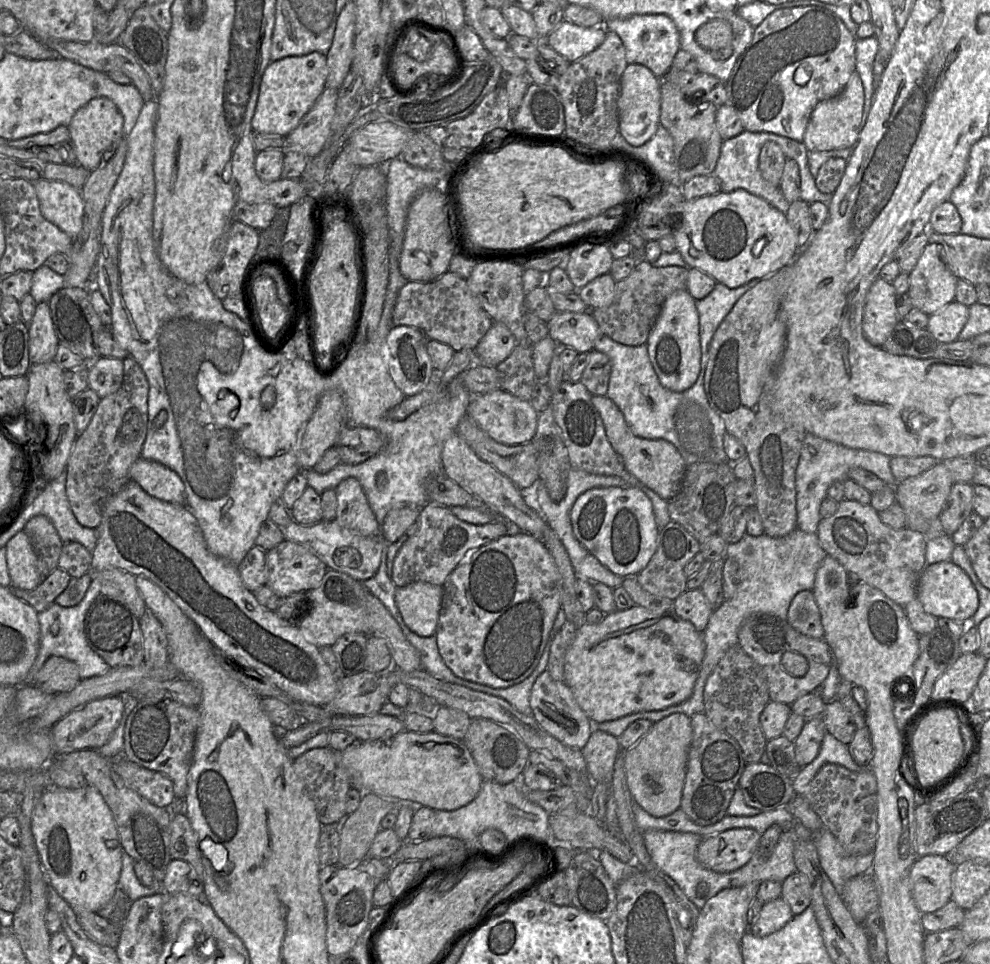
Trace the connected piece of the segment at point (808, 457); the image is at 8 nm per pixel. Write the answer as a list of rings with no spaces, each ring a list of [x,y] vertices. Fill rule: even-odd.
[[[807,434],[796,470],[797,527],[806,533],[817,533],[818,526],[823,519],[820,513],[821,504],[827,497],[829,487],[835,481],[847,479],[848,472],[852,468],[863,468],[875,474],[887,485],[896,485],[898,482],[891,472],[890,459],[891,457],[880,452],[849,448],[813,434]]]

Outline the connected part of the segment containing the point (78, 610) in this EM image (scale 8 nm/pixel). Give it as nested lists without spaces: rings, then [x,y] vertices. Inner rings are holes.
[[[97,575],[93,577],[84,598],[76,606],[62,607],[54,602],[46,610],[38,613],[40,647],[29,671],[27,684],[33,683],[34,677],[50,656],[61,656],[76,663],[82,680],[103,675],[111,669],[104,659],[89,646],[85,636],[84,622],[87,611],[100,593],[101,580]]]

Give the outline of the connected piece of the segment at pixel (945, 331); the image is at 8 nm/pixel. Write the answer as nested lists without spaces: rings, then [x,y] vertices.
[[[954,300],[930,315],[927,329],[938,343],[951,343],[959,338],[968,318],[969,307]]]

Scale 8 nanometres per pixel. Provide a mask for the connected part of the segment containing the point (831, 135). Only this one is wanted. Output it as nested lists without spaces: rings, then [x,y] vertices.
[[[854,71],[845,88],[838,95],[819,102],[814,108],[803,139],[803,143],[808,151],[853,149],[860,135],[864,102],[865,93],[863,83],[857,71]]]

